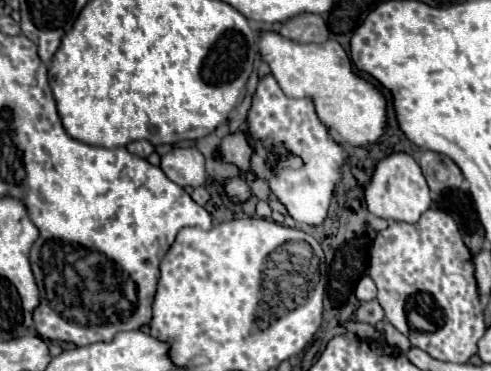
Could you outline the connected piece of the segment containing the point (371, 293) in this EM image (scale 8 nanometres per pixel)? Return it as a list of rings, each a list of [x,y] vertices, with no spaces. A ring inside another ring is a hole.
[[[363,276],[357,284],[357,290],[355,290],[355,296],[359,302],[369,302],[373,300],[377,294],[377,288],[375,288],[375,282],[369,278],[369,276]]]

